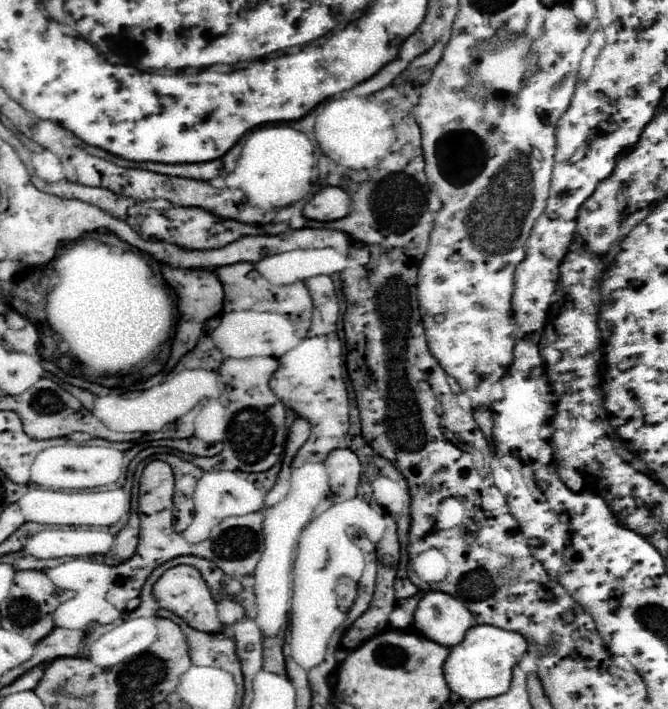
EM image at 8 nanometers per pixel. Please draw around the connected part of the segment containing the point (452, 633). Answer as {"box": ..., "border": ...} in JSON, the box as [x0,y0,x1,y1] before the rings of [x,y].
{"box":[414,591,474,647],"border":[[[430,591],[418,601],[414,625],[430,641],[436,641],[444,647],[454,647],[474,625],[474,617],[452,595]]]}

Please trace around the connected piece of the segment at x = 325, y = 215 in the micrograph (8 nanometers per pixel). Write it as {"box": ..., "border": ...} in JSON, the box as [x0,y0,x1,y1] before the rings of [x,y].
{"box":[304,187,350,223],"border":[[[324,187],[304,205],[304,217],[312,221],[328,223],[346,217],[348,213],[342,213],[346,209],[350,211],[348,193],[340,187]]]}

